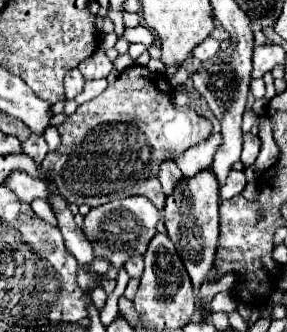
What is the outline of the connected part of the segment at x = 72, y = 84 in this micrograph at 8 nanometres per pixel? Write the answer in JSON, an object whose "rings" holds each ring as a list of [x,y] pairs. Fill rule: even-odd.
{"rings":[[[72,69],[66,73],[66,79],[64,79],[64,89],[66,89],[66,99],[74,99],[84,87],[84,77],[80,75],[78,69]]]}

